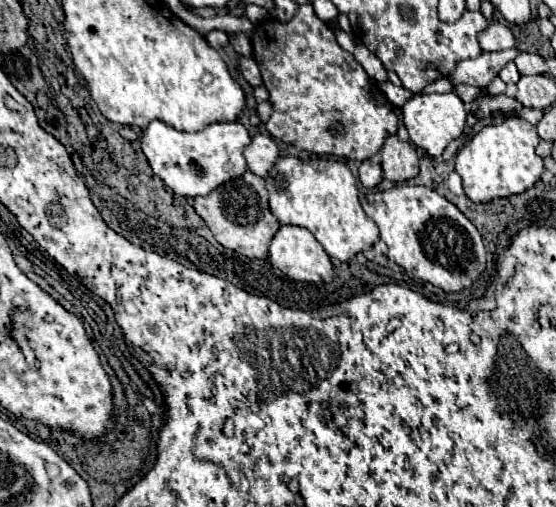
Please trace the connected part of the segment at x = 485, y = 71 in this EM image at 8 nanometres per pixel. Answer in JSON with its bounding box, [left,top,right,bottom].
[450,47,522,89]

